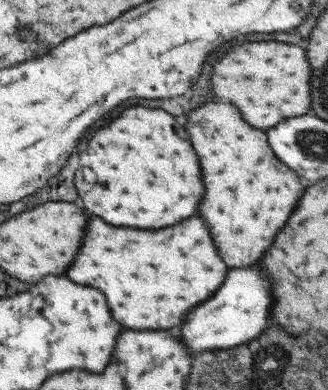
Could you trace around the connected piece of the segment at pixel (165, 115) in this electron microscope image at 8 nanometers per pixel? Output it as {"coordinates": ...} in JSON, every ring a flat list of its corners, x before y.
{"coordinates":[[133,107,121,113,117,121,99,129,89,141,85,155,75,173,75,185,78,197,85,199,85,209,103,221,115,227,137,227,137,229,165,229,181,219,189,219,199,211,199,205,205,195,203,175,197,151,191,145,189,133,173,117,175,109,145,109]]}

